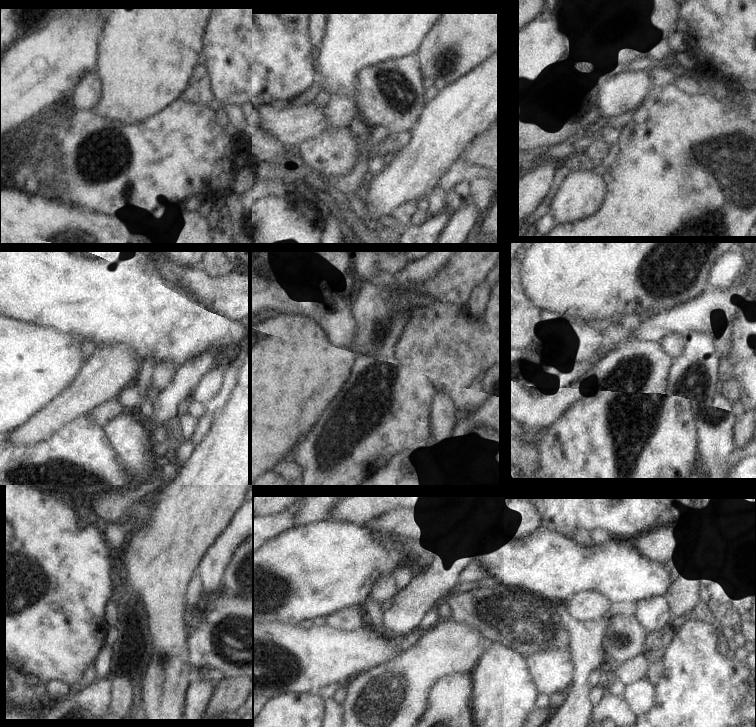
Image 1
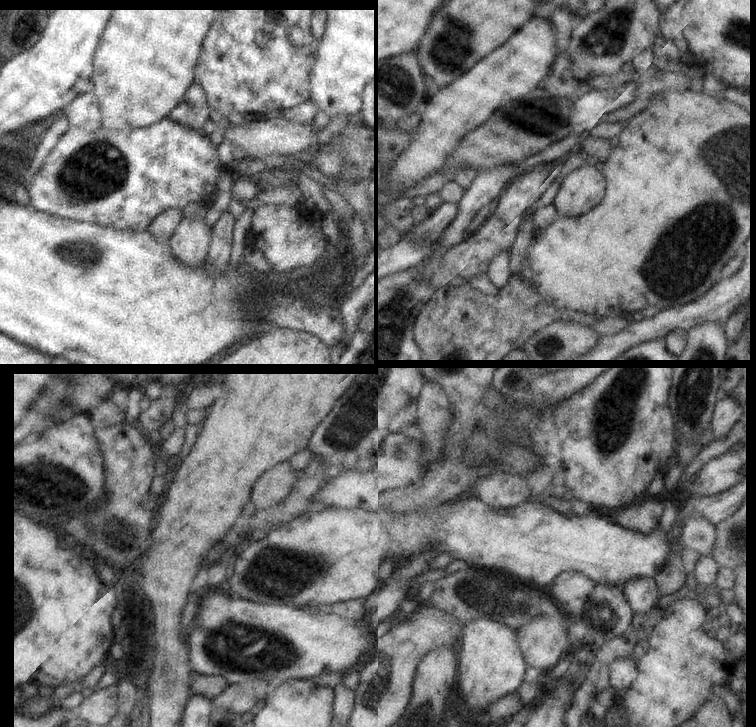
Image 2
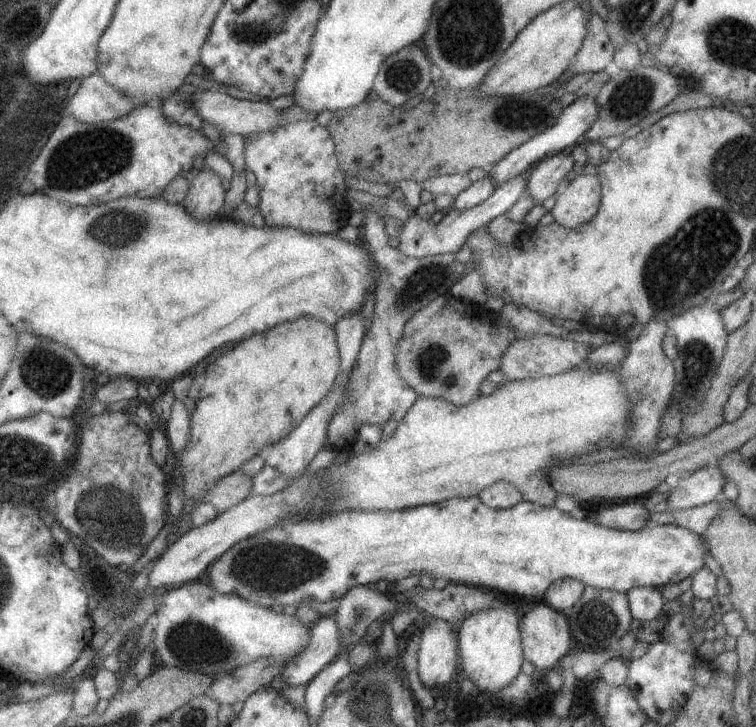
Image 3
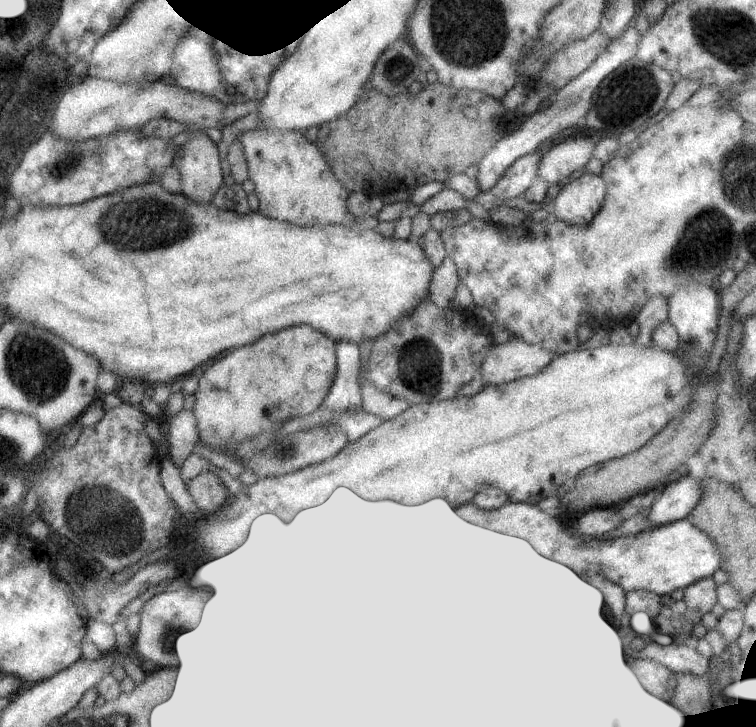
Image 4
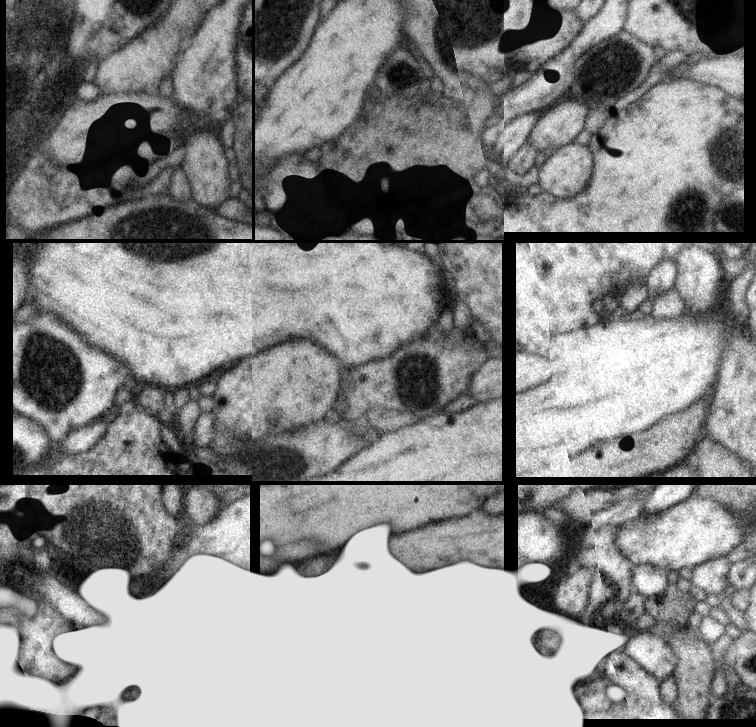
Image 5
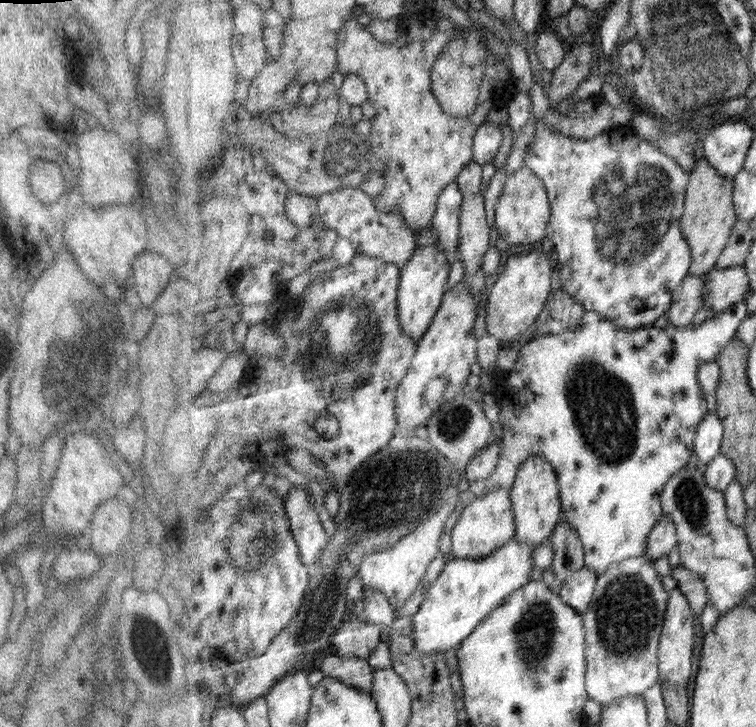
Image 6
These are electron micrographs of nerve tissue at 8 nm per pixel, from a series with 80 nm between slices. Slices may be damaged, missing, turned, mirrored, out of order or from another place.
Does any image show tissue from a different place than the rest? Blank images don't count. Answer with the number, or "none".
6

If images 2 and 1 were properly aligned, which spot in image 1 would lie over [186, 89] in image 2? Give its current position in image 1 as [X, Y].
[187, 75]

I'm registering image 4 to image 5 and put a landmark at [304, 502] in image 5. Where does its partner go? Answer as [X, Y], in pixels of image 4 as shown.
[292, 499]

